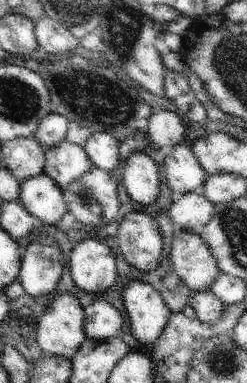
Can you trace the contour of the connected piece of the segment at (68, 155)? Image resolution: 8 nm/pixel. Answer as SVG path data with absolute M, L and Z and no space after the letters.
M64 141L62 144L45 150L44 173L56 181L62 191L72 185L72 181L84 177L93 168L90 157L80 145Z

